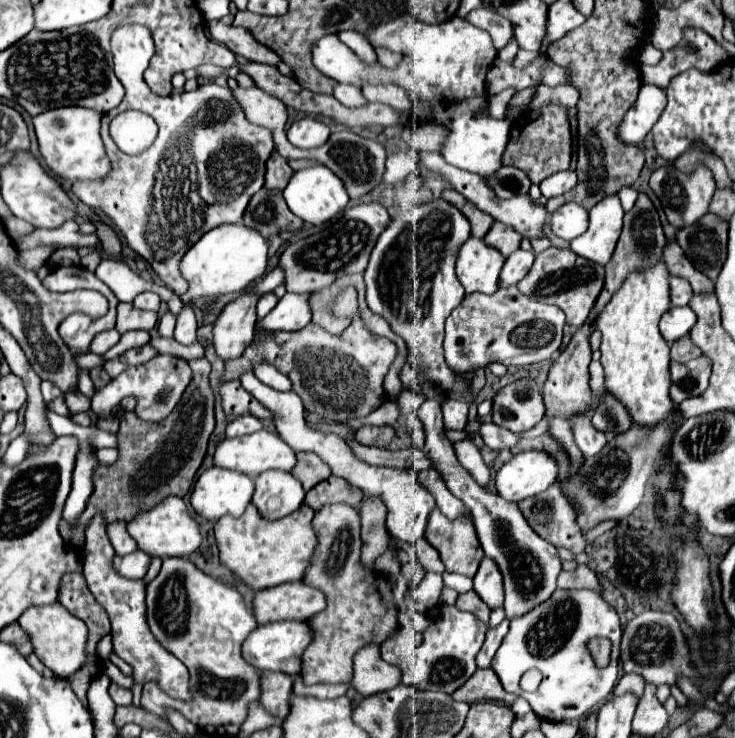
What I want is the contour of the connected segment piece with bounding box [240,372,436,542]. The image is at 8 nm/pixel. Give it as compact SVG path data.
M244 372L240 376L240 384L258 400L262 402L270 412L276 412L276 430L282 436L282 440L286 444L290 444L296 452L300 450L308 450L308 452L316 452L330 468L334 476L344 478L348 484L352 484L354 488L362 490L364 498L380 498L382 504L388 510L386 516L386 528L388 534L396 540L402 542L416 542L418 538L422 538L424 534L424 526L426 526L426 518L428 512L432 512L432 508L436 506L436 502L432 500L432 494L418 484L416 474L408 472L408 470L400 470L400 468L386 468L386 466L372 466L366 464L362 460L358 460L352 452L352 448L348 444L344 444L344 440L336 434L324 434L318 430L310 430L306 426L304 420L304 406L300 396L296 396L296 392L278 392L266 384L262 384L252 372Z

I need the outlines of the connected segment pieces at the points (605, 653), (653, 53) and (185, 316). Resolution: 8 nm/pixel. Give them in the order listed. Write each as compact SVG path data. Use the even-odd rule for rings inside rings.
M594 638L594 640L588 642L586 648L590 650L590 654L592 654L592 658L596 662L606 662L606 666L608 666L608 662L610 662L610 650L612 650L610 640L606 640L606 638Z
M648 44L648 48L644 48L644 52L640 52L642 64L648 64L648 66L656 66L660 62L660 58L662 58L662 54L652 44Z
M184 306L182 312L176 318L176 330L174 330L174 340L180 344L192 344L196 340L196 316L190 306Z

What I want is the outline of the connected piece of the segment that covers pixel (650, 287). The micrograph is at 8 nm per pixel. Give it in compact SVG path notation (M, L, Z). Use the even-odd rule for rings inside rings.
M664 262L648 272L638 272L626 278L622 288L612 296L606 308L598 314L594 328L602 332L602 368L608 392L626 408L634 426L654 430L660 422L670 420L672 436L680 428L684 414L670 398L670 346L660 336L658 322L662 312L670 308L668 270Z

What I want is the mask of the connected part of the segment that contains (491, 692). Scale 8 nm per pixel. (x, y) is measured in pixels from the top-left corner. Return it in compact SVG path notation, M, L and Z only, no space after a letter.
M476 670L464 686L460 686L456 692L452 692L452 698L466 702L466 704L474 704L474 702L512 704L516 700L516 696L504 692L494 670Z

